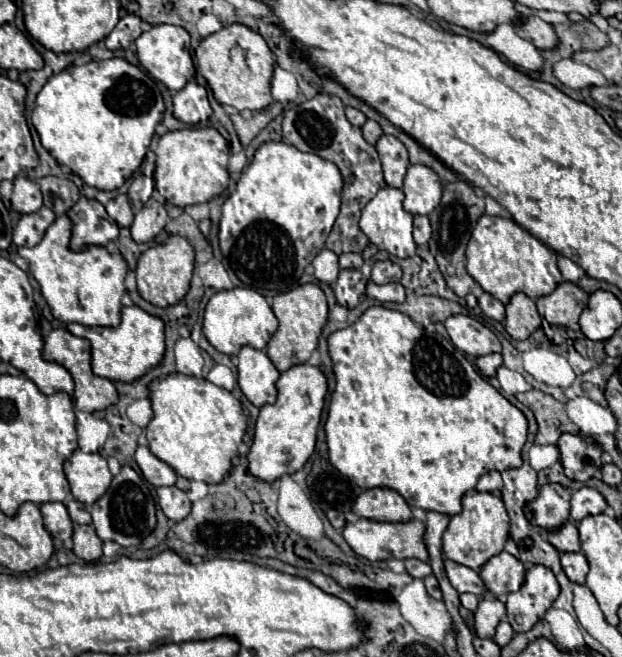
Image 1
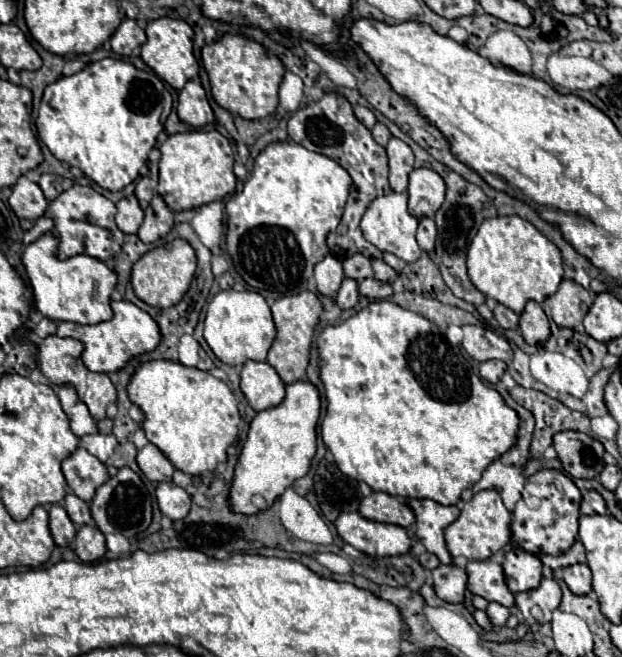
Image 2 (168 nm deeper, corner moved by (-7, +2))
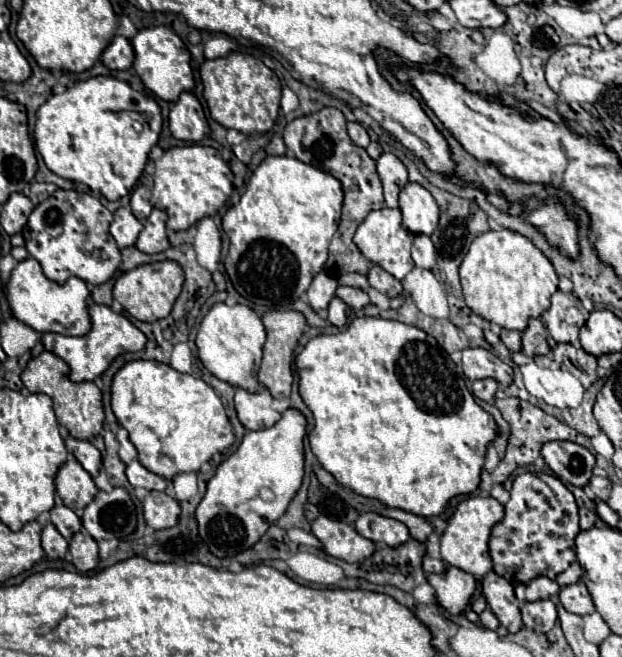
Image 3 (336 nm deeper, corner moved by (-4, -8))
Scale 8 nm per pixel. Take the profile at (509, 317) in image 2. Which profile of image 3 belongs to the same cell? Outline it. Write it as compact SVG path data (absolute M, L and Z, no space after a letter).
M502 329L500 331L500 339L502 343L514 353L514 351L520 351L520 333L518 331L508 331L508 329Z

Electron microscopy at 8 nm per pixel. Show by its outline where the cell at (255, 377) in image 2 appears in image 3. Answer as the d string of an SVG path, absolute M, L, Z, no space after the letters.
M260 387L258 393L248 393L244 389L236 389L234 407L240 423L246 431L258 431L272 427L280 413L272 409L272 395L266 387Z

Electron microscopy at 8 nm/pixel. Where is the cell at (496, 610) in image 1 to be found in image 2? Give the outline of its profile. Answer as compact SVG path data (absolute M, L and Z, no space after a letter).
M491 601L491 603L489 603L489 607L487 607L487 615L489 615L489 621L491 621L495 627L503 627L503 625L505 625L505 621L509 619L511 611L509 611L505 605Z

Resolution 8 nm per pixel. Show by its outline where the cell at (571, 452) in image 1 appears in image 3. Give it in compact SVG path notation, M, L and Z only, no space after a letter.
M572 441L546 443L542 447L542 457L562 483L570 483L576 487L588 485L592 467L596 463L594 455L586 447Z

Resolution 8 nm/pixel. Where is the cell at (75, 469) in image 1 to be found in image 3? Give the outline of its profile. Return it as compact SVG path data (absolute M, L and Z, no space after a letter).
M68 455L68 461L56 473L56 493L66 507L72 507L76 515L82 515L82 509L94 499L98 489L90 473Z

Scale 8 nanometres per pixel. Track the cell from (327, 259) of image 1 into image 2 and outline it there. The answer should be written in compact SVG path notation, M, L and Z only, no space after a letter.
M327 255L323 261L319 261L315 265L315 281L317 281L317 289L323 295L335 297L335 293L341 287L343 281L343 265L341 259L337 259L335 255Z

